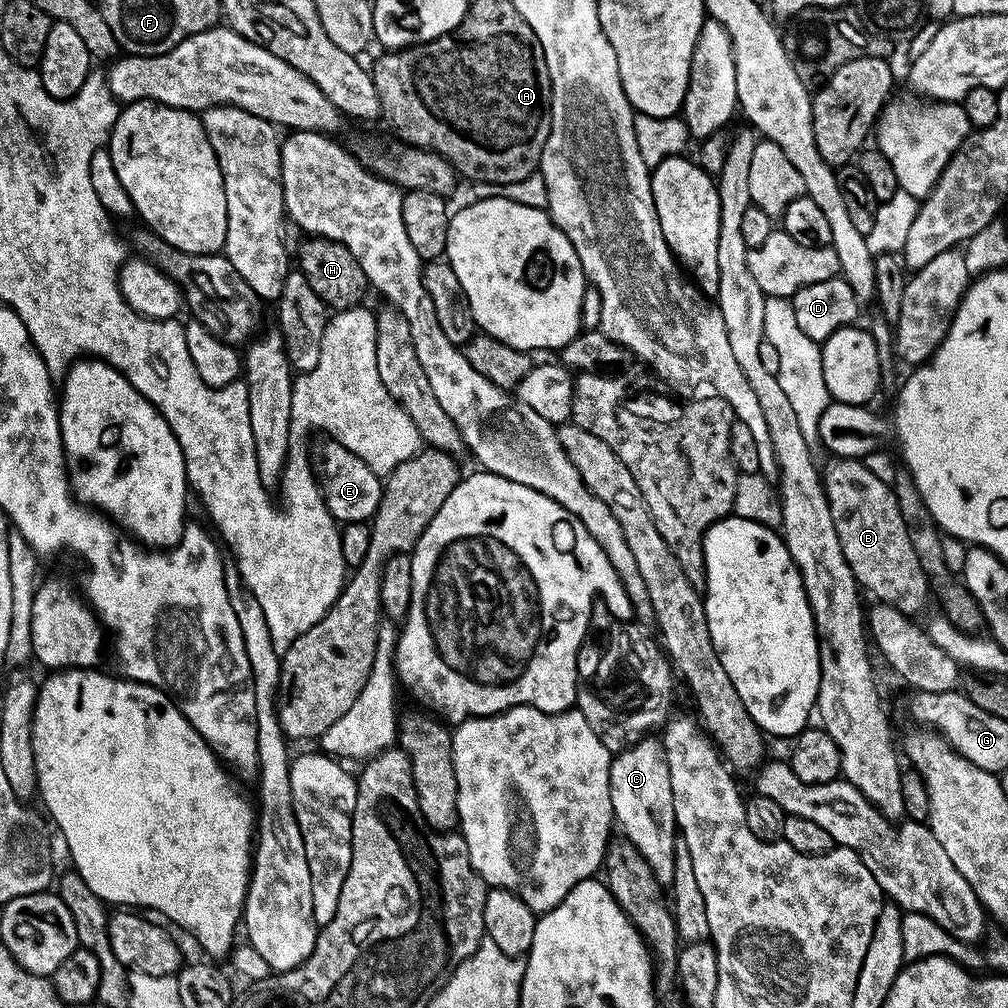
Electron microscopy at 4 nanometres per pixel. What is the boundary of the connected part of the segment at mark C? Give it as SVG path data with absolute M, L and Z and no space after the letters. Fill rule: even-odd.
M643 738L631 744L621 752L615 753L610 766L610 802L615 823L622 831L623 839L629 840L646 858L654 878L661 886L671 885L676 869L676 841L678 829L674 818L674 794L670 791L670 766L666 762L663 743L659 739Z

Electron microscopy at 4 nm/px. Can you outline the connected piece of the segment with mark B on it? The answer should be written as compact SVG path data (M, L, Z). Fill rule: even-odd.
M832 458L828 465L823 465L822 479L824 493L830 502L830 518L834 518L834 530L838 530L838 542L842 542L842 554L846 562L850 562L850 570L856 575L856 583L865 593L868 592L881 604L894 606L900 613L917 617L930 599L929 580L918 562L914 546L910 544L906 523L902 520L902 513L893 485L882 482L882 478L874 478L867 466L856 458Z

